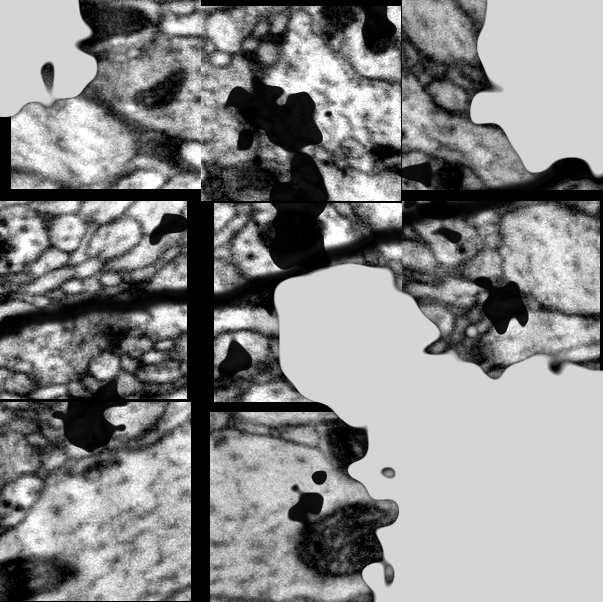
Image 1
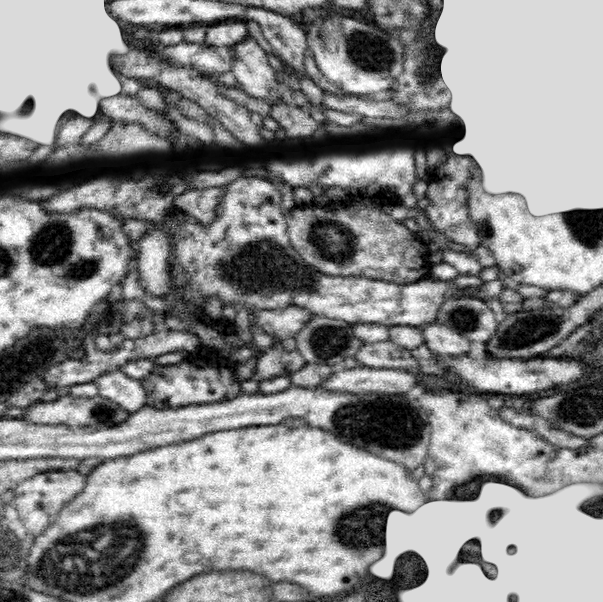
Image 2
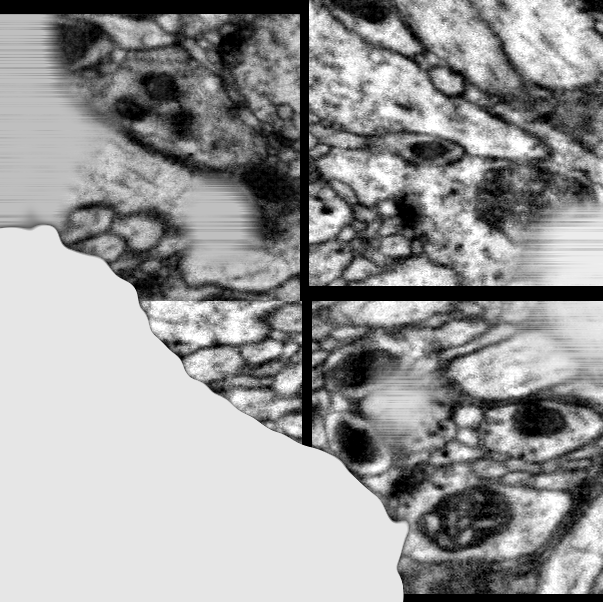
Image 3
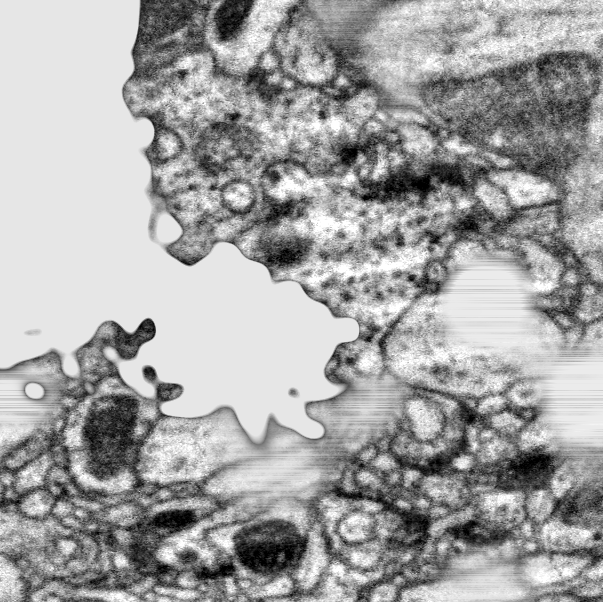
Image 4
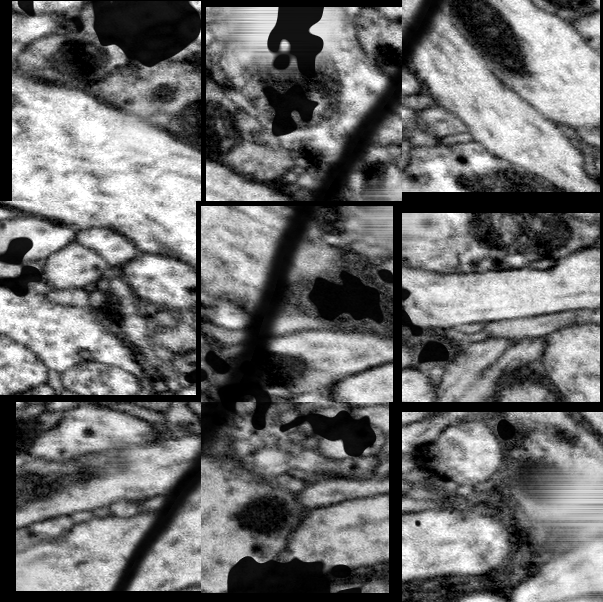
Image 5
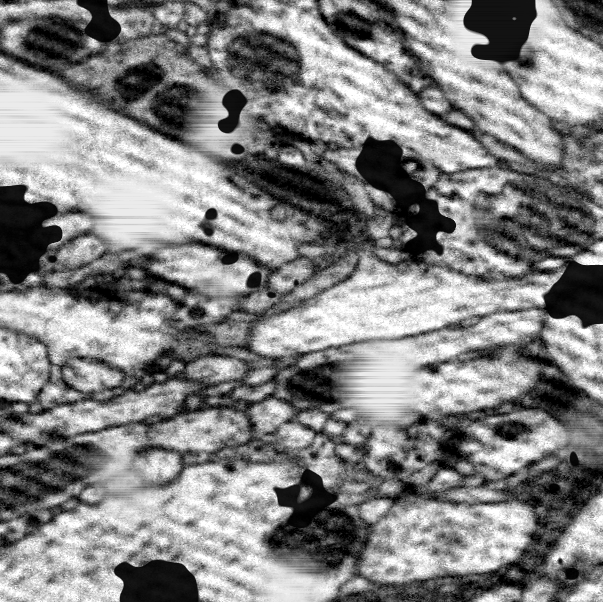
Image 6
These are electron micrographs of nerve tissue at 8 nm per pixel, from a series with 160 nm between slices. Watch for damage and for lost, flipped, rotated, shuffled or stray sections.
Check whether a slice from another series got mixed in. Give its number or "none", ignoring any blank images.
4

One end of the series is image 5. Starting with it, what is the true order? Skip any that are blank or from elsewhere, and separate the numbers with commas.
5, 6, 3, 1, 2

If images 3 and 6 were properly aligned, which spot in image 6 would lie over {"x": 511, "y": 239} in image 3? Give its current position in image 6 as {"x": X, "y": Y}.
{"x": 504, "y": 254}

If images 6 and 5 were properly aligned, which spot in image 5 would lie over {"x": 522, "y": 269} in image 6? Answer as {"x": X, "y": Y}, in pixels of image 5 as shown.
{"x": 505, "y": 273}

